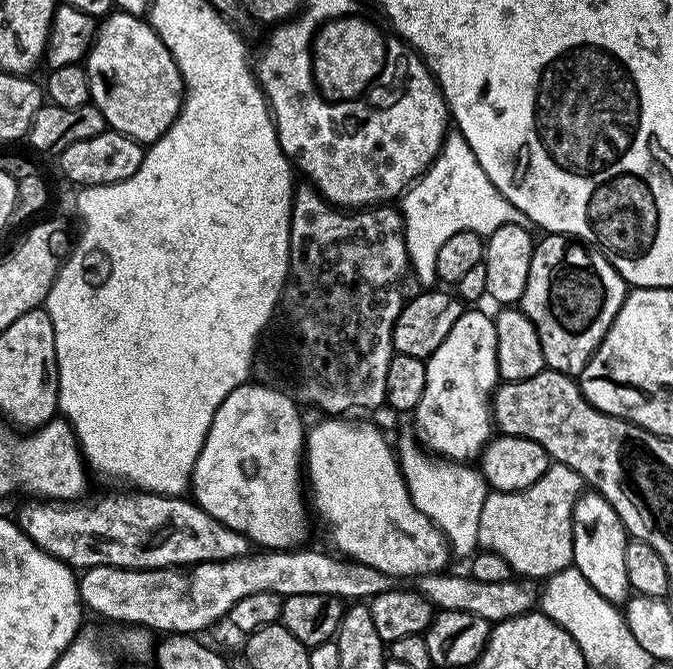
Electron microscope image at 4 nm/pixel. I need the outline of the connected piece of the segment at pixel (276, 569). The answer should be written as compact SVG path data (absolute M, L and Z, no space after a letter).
M304 546L299 550L262 550L258 556L249 554L233 560L202 562L179 568L94 566L79 573L80 602L89 613L97 612L108 620L117 620L120 626L139 626L159 634L200 634L203 628L218 623L223 616L225 619L232 607L250 594L272 592L281 598L294 594L322 594L336 596L342 602L368 602L372 597L393 588L393 577L382 570L374 570L374 566L366 566L357 560L328 552L311 552L308 546Z

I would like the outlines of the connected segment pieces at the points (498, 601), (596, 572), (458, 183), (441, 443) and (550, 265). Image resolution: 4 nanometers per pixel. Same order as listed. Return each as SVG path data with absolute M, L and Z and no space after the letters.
M447 571L429 572L427 576L419 577L418 591L421 596L431 602L433 609L449 612L462 610L470 614L478 614L478 618L486 618L490 622L509 620L533 611L538 604L537 589L532 589L531 583L520 578L506 582L478 582L470 574L464 576L448 576Z
M584 490L580 493L573 508L573 560L572 564L606 598L617 606L623 605L629 599L630 589L626 576L626 546L630 539L624 528L622 518L606 502L606 498L595 490Z
M452 130L444 138L444 144L423 176L413 180L399 197L398 211L404 217L404 237L408 251L408 263L411 275L416 275L420 286L432 286L437 283L436 263L438 249L446 238L459 232L477 232L487 238L494 230L507 224L524 224L522 210L518 210L486 178L486 170L478 166L470 142L461 132Z
M461 311L442 346L426 360L426 390L414 409L416 439L429 453L449 461L472 462L494 436L491 398L498 387L496 322L484 312Z
M544 234L535 241L530 258L530 278L526 278L526 290L519 302L520 311L527 314L538 330L538 342L542 342L545 365L553 372L561 372L576 378L583 373L588 360L602 342L606 330L614 322L626 295L624 280L614 266L599 250L575 239L559 234Z

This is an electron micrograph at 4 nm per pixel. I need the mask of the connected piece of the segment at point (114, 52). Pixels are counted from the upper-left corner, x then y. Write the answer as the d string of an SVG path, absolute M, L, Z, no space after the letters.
M119 10L109 11L108 15L99 21L96 37L92 39L92 48L86 57L86 67L91 103L95 104L98 110L102 110L105 125L111 131L126 134L132 140L139 140L147 146L162 138L162 134L166 134L168 127L176 121L176 115L180 113L184 101L184 80L170 50L166 50L162 38L158 38L147 19Z

